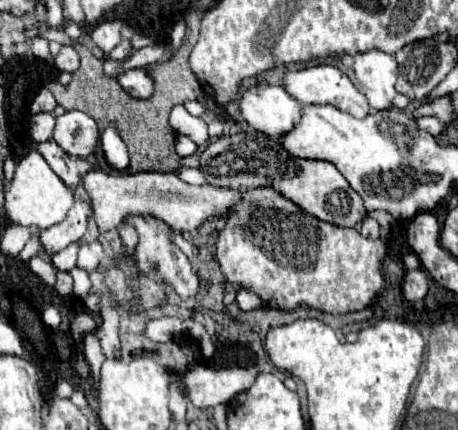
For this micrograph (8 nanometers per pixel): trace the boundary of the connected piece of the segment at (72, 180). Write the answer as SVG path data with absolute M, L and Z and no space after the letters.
M53 140L43 142L37 146L39 154L47 160L47 164L51 166L51 170L65 182L65 186L69 186L69 190L77 190L79 178L83 172L87 170L95 170L97 164L91 164L89 160L79 160L79 158L71 158L67 156Z

